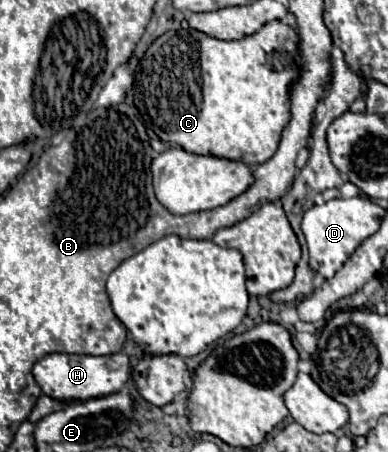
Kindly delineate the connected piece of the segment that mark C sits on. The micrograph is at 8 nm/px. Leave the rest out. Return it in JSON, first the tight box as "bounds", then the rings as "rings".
{"bounds":[133,21,301,167],"rings":[[[271,21],[263,25],[261,31],[239,41],[221,41],[195,29],[165,31],[139,59],[139,65],[133,73],[133,97],[137,97],[137,107],[139,101],[145,105],[151,127],[161,141],[179,145],[197,155],[243,161],[249,167],[265,163],[277,151],[281,131],[291,119],[289,85],[297,77],[301,65],[297,41],[297,31],[281,21]]]}

